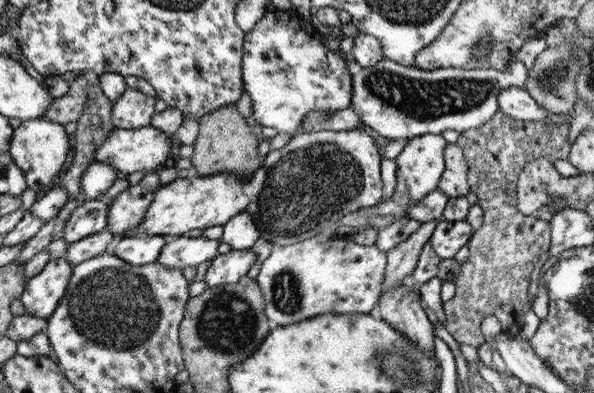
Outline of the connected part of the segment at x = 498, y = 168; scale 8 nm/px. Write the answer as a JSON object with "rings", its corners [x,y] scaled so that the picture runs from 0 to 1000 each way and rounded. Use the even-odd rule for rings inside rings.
{"rings":[[[838,285],[805,321],[805,326],[776,336],[769,369],[778,377],[790,422],[788,468],[791,486],[805,501],[803,519],[815,537],[811,575],[793,601],[786,621],[791,649],[788,662],[776,669],[776,697],[766,712],[768,751],[761,763],[746,771],[751,802],[751,840],[771,868],[774,880],[791,878],[808,885],[816,875],[816,858],[810,845],[810,822],[816,804],[835,804],[845,827],[845,847],[852,852],[874,852],[880,835],[880,809],[889,791],[896,789],[891,735],[899,677],[909,662],[912,646],[919,646],[928,626],[928,580],[919,560],[901,547],[884,547],[870,527],[870,463],[874,443],[886,417],[906,405],[918,402],[926,415],[943,402],[955,405],[960,387],[958,361],[960,316],[923,316],[916,308],[877,308],[854,298]]]}

